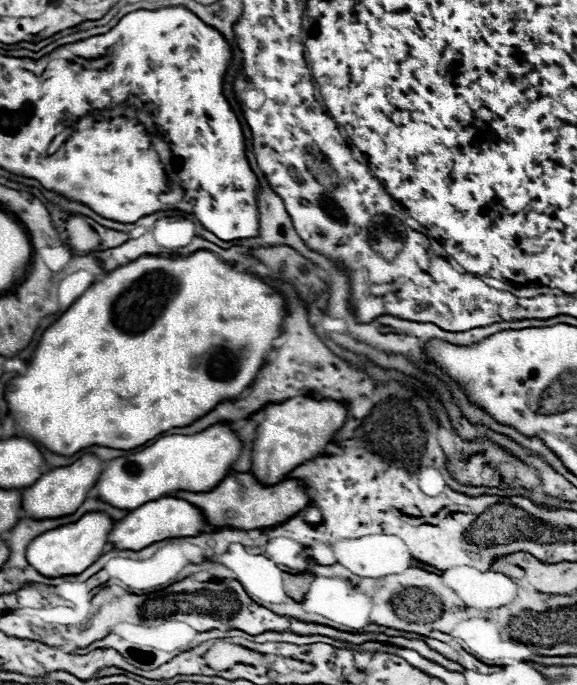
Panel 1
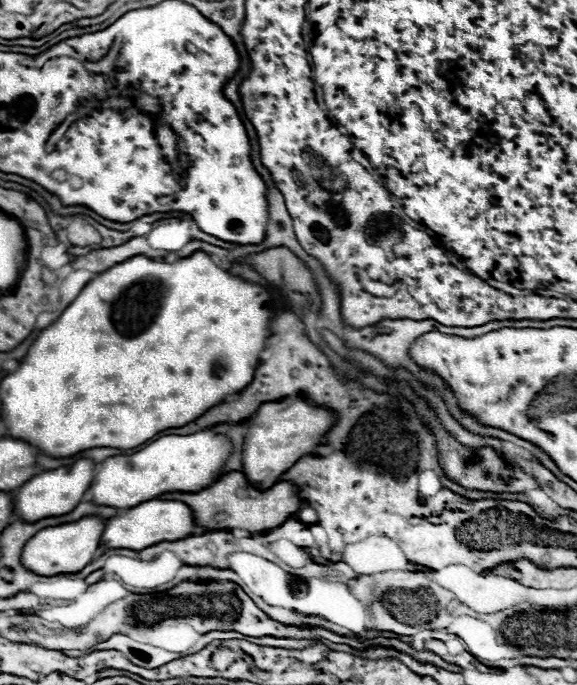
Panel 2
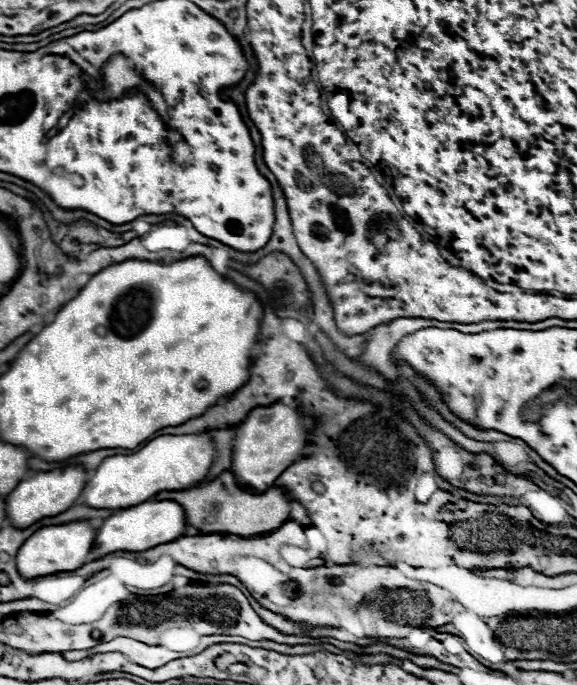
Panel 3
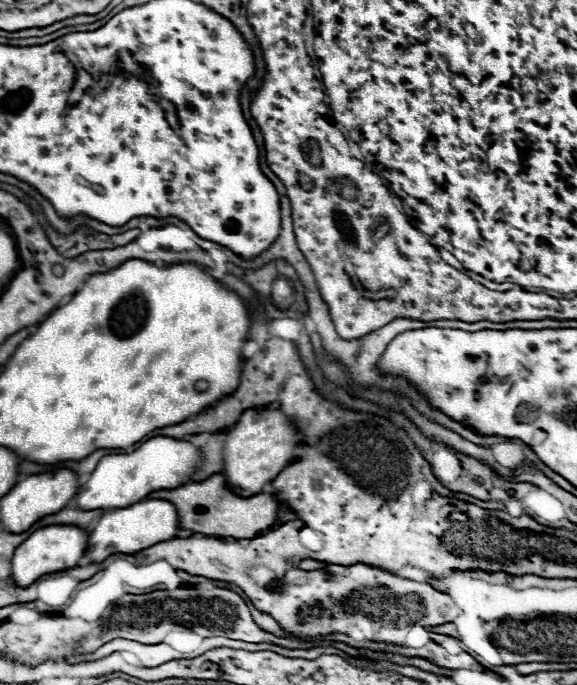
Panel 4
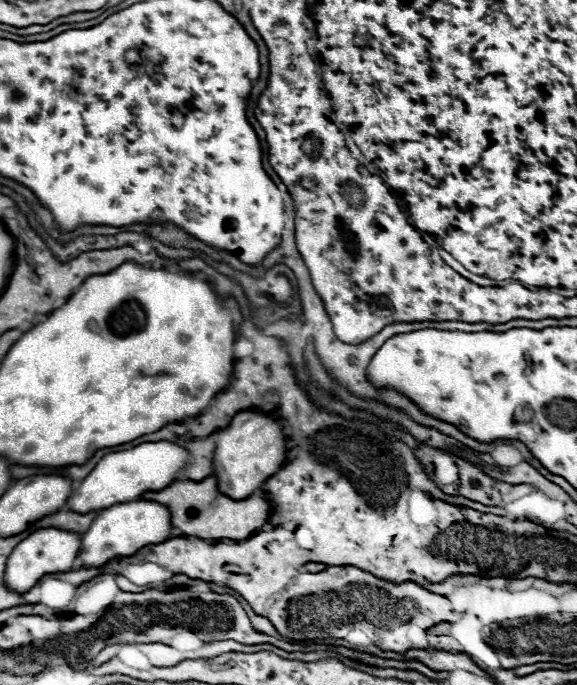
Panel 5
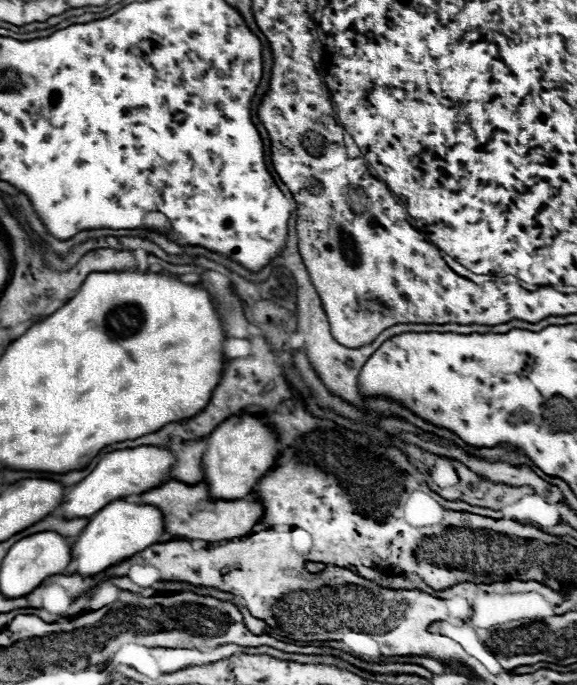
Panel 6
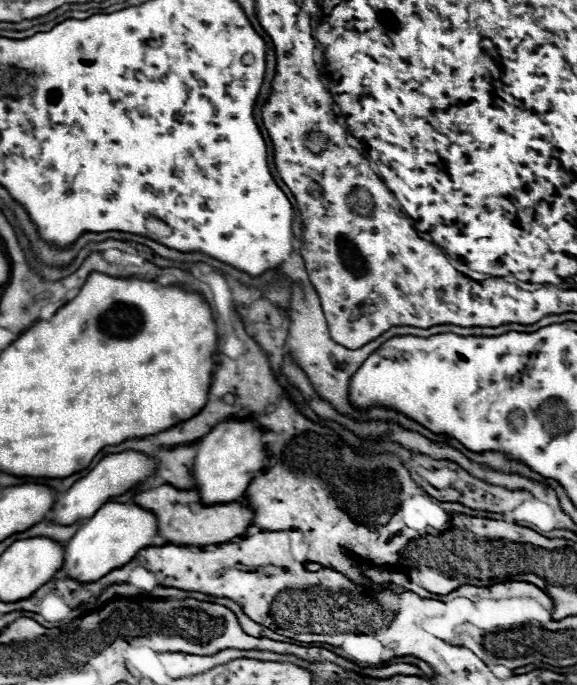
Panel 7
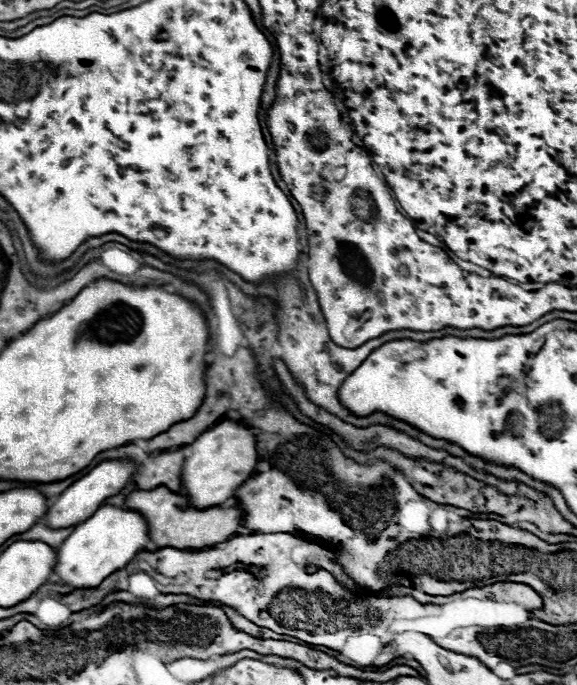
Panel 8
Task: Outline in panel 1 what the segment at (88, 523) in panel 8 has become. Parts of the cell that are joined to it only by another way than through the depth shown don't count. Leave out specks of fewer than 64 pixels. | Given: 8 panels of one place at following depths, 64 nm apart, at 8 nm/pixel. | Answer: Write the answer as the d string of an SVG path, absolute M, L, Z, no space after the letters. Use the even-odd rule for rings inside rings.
M160 498L148 504L142 504L140 508L128 512L126 518L116 520L114 528L108 536L108 542L114 544L114 548L122 550L142 550L154 542L166 540L166 538L182 538L182 536L198 536L206 528L206 518L202 510L198 510L194 504L180 500L180 498Z

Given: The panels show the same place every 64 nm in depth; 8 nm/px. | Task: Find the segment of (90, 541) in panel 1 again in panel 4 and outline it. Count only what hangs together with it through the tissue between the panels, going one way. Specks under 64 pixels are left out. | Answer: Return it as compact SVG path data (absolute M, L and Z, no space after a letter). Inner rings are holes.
M46 526L30 534L14 552L12 558L12 578L16 584L32 584L44 574L70 570L78 566L78 560L84 556L84 550L88 546L88 530L78 526Z

